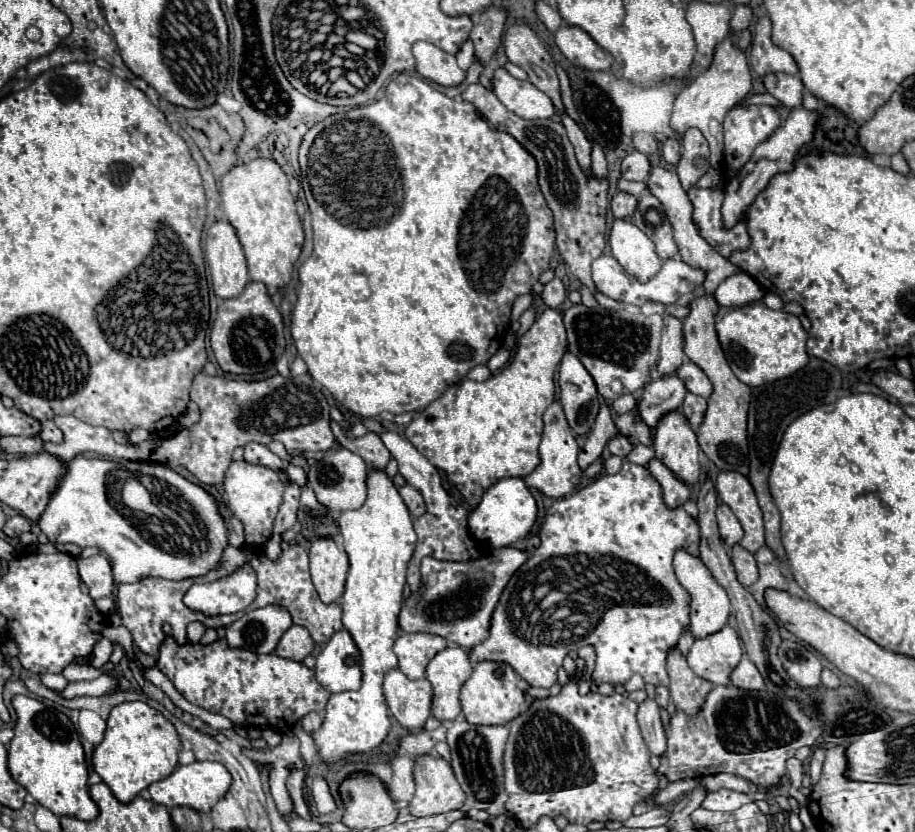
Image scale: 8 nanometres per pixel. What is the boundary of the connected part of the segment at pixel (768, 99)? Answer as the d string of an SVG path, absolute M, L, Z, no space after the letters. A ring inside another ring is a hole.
M764 93L764 95L752 95L752 97L748 97L748 99L744 99L742 103L762 103L762 105L770 105L770 107L778 107L780 105L780 101L778 99L774 99L770 93Z

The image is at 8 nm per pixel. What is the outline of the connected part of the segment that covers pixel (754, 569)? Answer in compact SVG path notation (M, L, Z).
M734 545L734 549L732 549L732 565L736 567L738 581L744 587L750 587L752 583L756 583L756 579L758 579L758 565L756 565L756 559L754 559L754 555L750 551L746 551L740 545Z

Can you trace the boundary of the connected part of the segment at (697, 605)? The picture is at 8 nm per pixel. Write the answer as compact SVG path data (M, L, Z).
M676 551L674 571L676 571L676 577L682 583L682 587L692 595L692 605L690 605L690 631L692 631L692 637L694 639L704 639L706 635L714 635L722 627L726 627L728 617L730 617L730 599L728 599L726 591L710 575L710 571L702 563L702 559L692 557L686 551Z

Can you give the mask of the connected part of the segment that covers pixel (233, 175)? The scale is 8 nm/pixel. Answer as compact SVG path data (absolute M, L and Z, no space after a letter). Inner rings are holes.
M254 159L232 167L222 177L222 209L228 223L236 229L248 261L252 281L262 281L268 295L278 293L290 281L294 263L304 243L304 229L296 213L296 203L288 191L288 177L272 159Z

